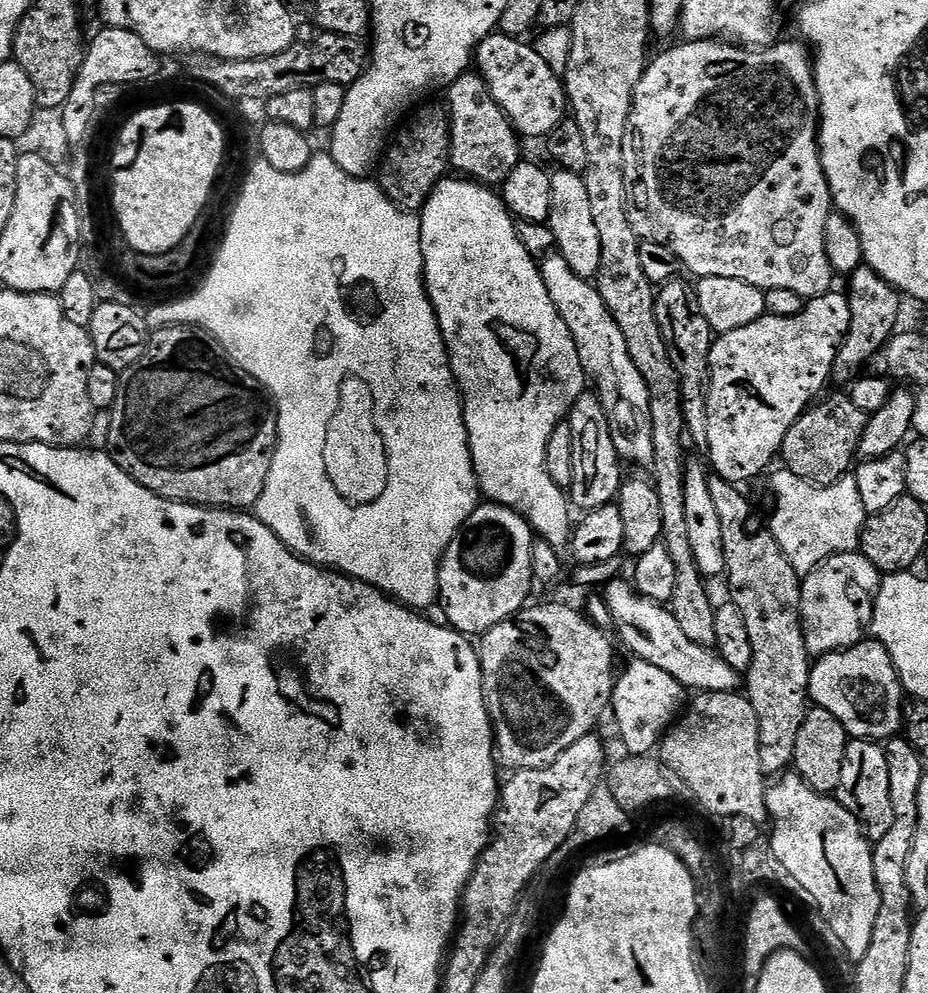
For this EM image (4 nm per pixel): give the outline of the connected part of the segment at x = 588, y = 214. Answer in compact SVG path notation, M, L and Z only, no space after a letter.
M556 168L552 172L550 182L550 214L547 225L552 229L556 239L555 251L570 265L570 270L583 280L592 280L598 274L598 266L602 262L602 241L598 238L598 226L594 226L594 218L590 207L590 194L586 191L586 182L579 172L571 172L565 168Z

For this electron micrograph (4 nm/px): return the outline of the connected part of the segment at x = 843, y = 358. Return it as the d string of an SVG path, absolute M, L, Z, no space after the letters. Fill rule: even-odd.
M861 266L847 277L846 295L850 302L850 330L842 342L832 367L832 380L835 383L851 385L854 377L861 371L863 364L877 359L880 351L888 345L888 339L897 331L899 304L901 293L867 266ZM857 371L857 372L856 372ZM856 372L856 373L855 373Z

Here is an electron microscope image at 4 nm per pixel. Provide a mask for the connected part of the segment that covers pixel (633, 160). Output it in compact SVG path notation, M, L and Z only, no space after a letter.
M720 38L680 42L676 49L668 48L661 56L651 57L634 90L624 143L630 226L634 226L634 234L641 241L653 240L666 246L666 250L674 250L681 265L687 271L689 268L693 277L738 278L738 282L750 282L750 286L758 286L765 292L794 290L794 294L805 298L824 296L833 287L834 273L830 258L826 258L826 222L834 211L834 205L820 157L820 95L813 57L809 49L800 44L777 42L771 48L753 50Z

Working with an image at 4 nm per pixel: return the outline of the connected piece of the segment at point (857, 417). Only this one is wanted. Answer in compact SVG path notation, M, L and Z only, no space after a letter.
M851 395L832 396L829 400L823 400L813 403L807 412L796 419L794 426L790 426L779 454L787 471L798 474L798 478L806 482L821 486L833 484L849 475L857 459L860 439L864 437L869 417L869 413L854 406Z

